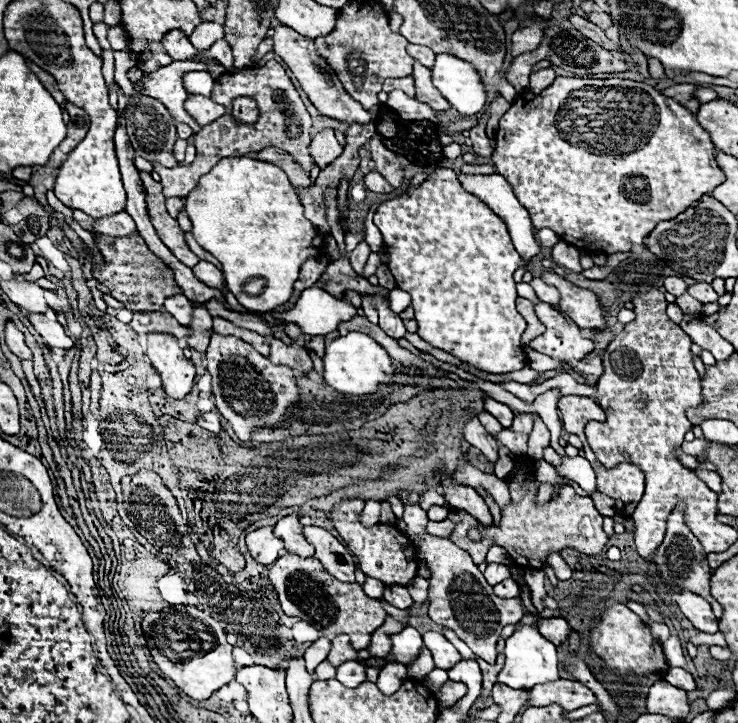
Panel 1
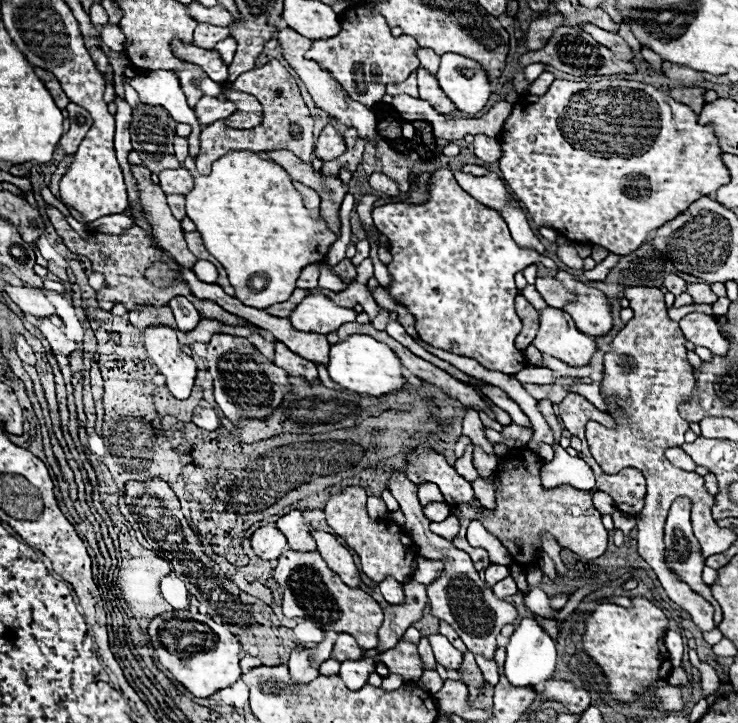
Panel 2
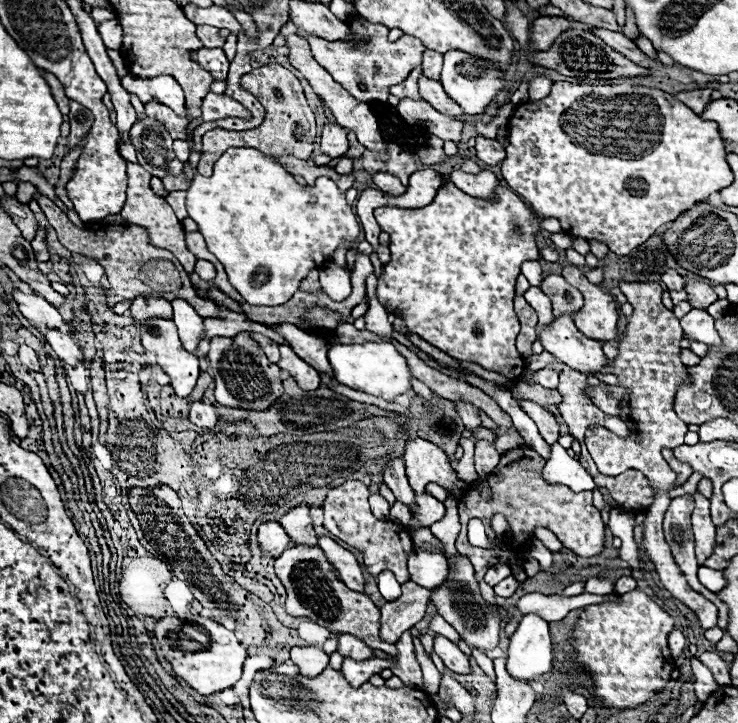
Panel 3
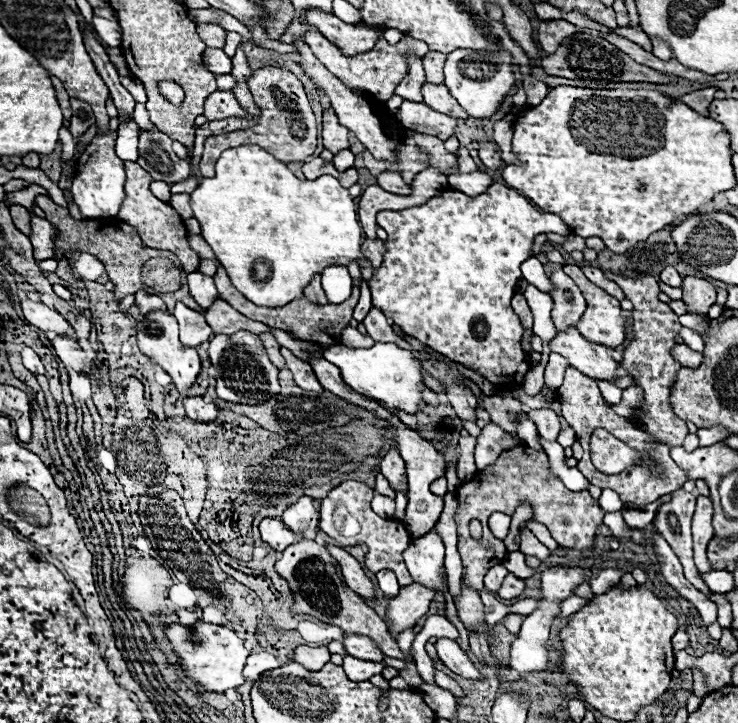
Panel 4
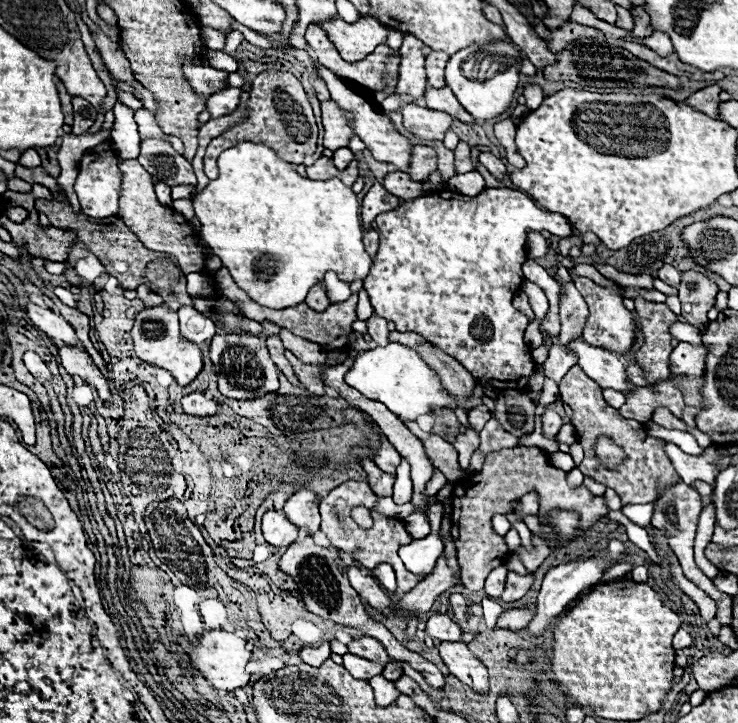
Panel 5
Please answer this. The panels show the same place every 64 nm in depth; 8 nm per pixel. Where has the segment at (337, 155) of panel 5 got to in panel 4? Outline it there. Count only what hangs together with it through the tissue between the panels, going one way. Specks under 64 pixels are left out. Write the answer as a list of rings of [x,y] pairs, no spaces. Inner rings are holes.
[[[344,150],[344,152],[338,152],[338,154],[334,156],[332,164],[336,166],[336,170],[344,172],[344,170],[348,170],[348,168],[352,168],[352,166],[354,166],[354,154],[352,154],[350,150]]]

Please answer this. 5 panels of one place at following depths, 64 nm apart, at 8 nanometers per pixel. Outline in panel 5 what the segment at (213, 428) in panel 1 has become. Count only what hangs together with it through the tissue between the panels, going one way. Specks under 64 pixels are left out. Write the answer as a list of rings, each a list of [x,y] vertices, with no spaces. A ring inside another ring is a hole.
[[[192,392],[182,398],[182,408],[190,416],[214,416],[218,410],[218,404],[206,398],[202,392]]]

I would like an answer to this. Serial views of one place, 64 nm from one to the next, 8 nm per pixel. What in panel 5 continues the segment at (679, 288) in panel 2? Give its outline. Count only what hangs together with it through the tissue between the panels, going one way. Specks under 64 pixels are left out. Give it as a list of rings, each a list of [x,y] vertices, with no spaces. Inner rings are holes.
[[[664,264],[664,268],[658,270],[658,278],[664,280],[666,284],[670,284],[670,286],[678,286],[680,284],[680,272],[670,264]]]

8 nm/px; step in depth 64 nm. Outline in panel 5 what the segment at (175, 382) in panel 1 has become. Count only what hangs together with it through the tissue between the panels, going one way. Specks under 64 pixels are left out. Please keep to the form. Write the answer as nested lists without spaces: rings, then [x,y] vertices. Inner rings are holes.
[[[166,304],[158,306],[158,308],[146,308],[136,316],[134,328],[132,328],[132,340],[134,340],[134,350],[136,350],[138,358],[142,358],[148,364],[168,370],[180,386],[188,386],[202,370],[200,348],[180,336],[178,314],[172,312]]]

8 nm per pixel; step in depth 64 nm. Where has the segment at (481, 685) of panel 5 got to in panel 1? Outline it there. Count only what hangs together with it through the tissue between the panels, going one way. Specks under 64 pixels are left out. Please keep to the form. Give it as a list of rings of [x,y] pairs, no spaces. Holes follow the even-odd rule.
[[[426,632],[424,634],[424,644],[432,652],[436,668],[450,670],[456,662],[462,660],[460,652],[442,634],[438,634],[438,632]]]

